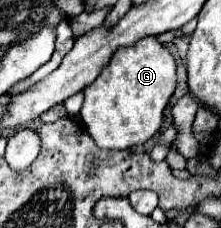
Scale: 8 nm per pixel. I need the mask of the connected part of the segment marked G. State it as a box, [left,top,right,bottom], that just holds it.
[81,37,177,151]

